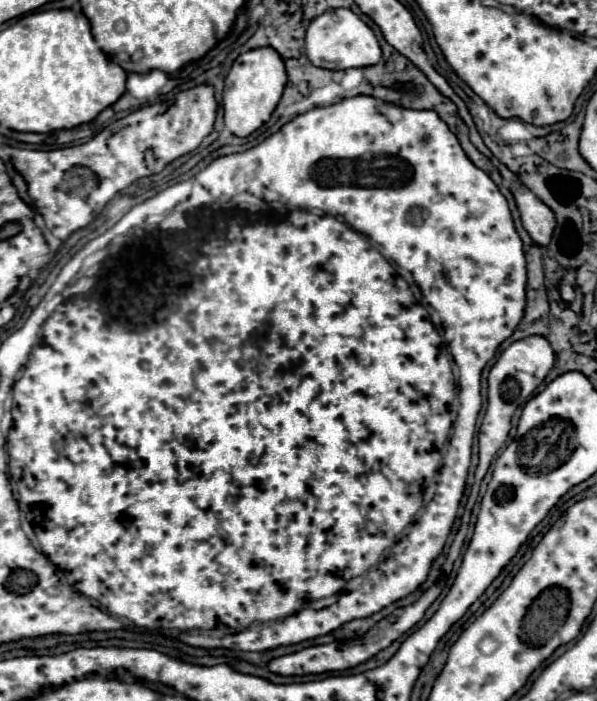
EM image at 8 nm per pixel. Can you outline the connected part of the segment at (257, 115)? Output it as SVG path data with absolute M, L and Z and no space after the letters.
M270 46L264 48L254 48L244 54L240 54L228 76L226 76L226 86L224 86L224 122L230 132L236 136L248 136L254 130L258 130L264 122L270 120L270 114L274 112L278 100L282 98L284 86L286 86L286 68L282 66L282 58L270 50Z

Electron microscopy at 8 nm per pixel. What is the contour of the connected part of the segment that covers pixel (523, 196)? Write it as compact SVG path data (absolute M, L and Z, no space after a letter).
M498 162L498 170L500 170L502 178L506 178L510 182L510 190L518 204L524 228L528 230L528 234L532 236L532 240L536 244L546 246L554 232L554 212L544 202L538 202L538 198L534 198L534 194L530 194L530 190L526 186L522 186L518 176L514 172L510 172L504 164Z

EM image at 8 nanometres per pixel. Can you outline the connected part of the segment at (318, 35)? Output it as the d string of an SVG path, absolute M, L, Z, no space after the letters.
M350 8L328 10L326 14L314 18L306 30L306 56L318 68L326 70L348 70L366 68L380 62L380 44L366 22L362 22Z

